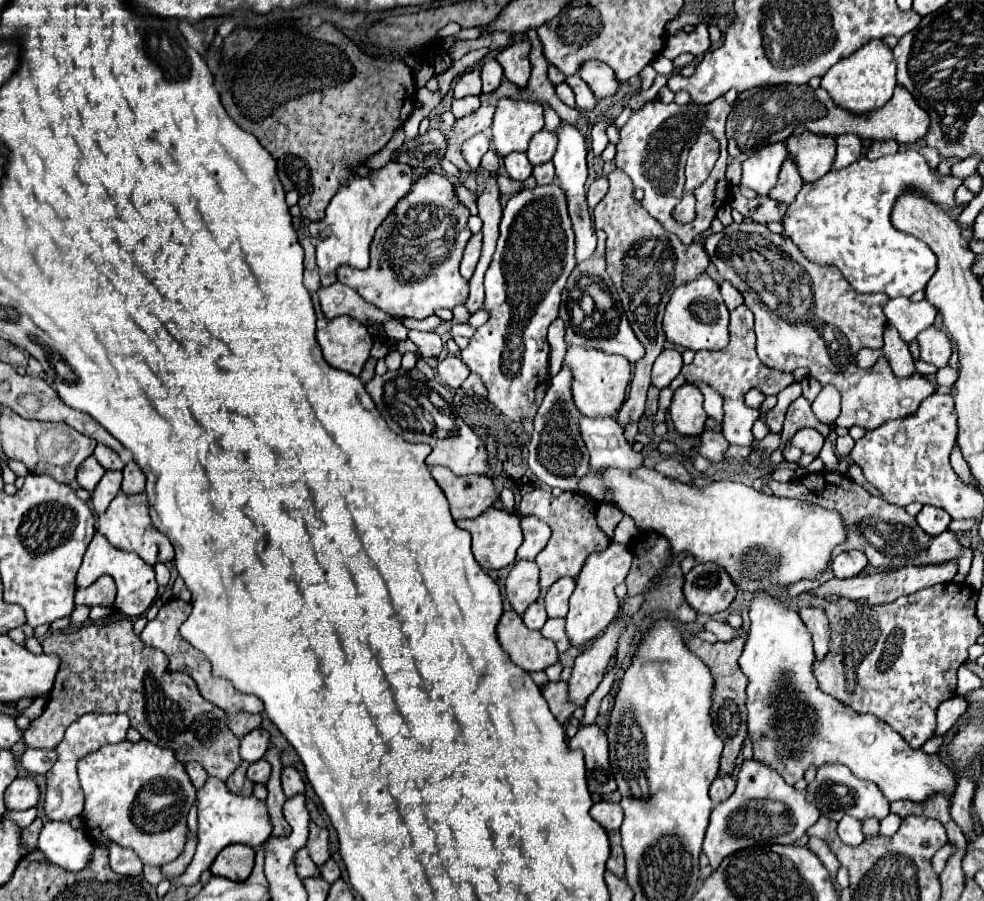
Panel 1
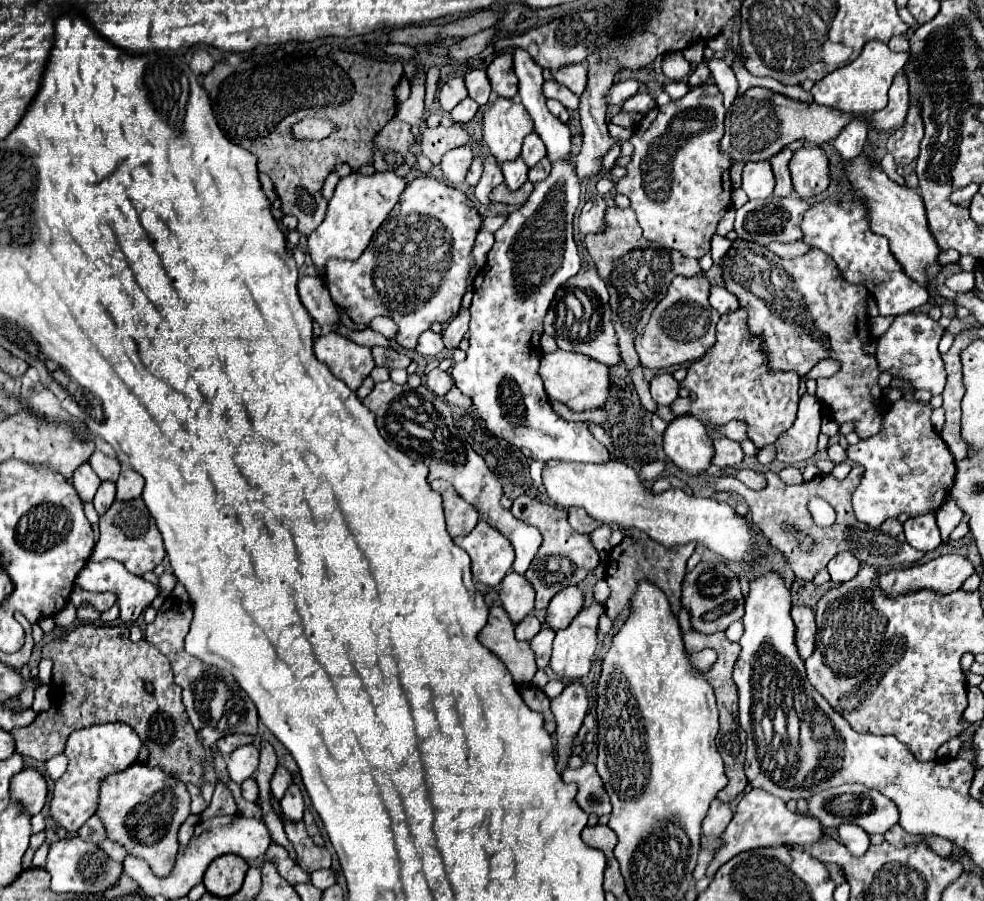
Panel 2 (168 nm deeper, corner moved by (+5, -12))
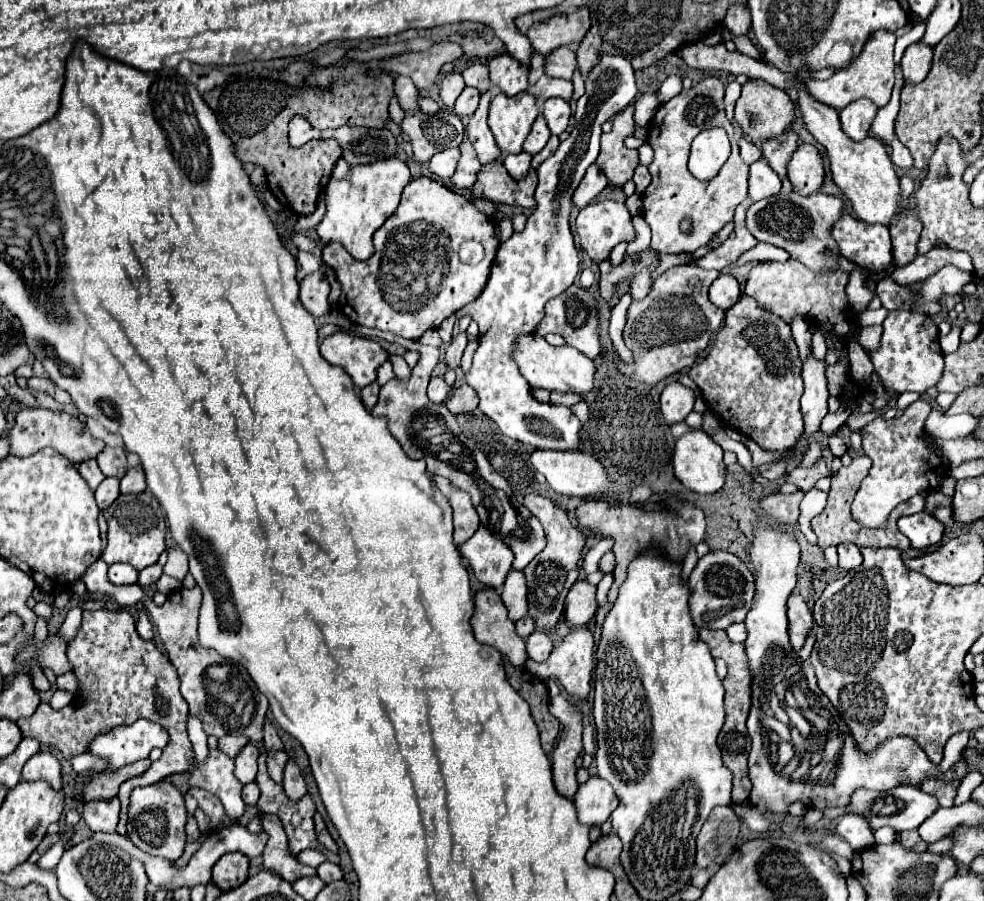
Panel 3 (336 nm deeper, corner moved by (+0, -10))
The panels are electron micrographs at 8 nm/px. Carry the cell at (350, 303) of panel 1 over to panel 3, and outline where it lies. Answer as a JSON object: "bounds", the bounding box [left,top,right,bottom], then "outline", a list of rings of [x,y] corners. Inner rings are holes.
{"bounds":[299,273,331,317],"outline":[[[313,273],[301,281],[299,299],[313,317],[321,317],[329,311],[329,291],[331,285],[327,277],[323,273]]]}

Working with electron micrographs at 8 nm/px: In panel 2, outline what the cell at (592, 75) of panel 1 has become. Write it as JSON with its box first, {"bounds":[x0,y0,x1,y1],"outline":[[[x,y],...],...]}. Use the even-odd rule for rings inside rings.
{"bounds":[554,63,586,95],"outline":[[[576,63],[576,65],[570,65],[570,67],[562,67],[562,69],[554,71],[554,81],[566,85],[572,93],[580,95],[586,87],[586,65]]]}

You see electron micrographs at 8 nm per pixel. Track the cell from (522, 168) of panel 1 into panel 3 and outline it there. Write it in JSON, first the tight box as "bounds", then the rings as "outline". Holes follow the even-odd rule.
{"bounds":[503,153,531,181],"outline":[[[517,153],[517,155],[507,155],[505,159],[503,159],[503,165],[505,165],[505,169],[509,171],[509,175],[513,177],[513,179],[517,179],[517,181],[521,181],[527,173],[529,173],[529,169],[531,169],[531,155],[529,153]]]}

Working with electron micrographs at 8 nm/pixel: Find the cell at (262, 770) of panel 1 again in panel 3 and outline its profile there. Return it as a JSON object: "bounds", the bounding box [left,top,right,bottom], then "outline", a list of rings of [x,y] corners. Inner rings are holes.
{"bounds":[243,781,259,805],"outline":[[[253,781],[253,783],[247,783],[247,785],[243,787],[243,801],[245,801],[247,805],[255,805],[257,799],[259,799],[259,787],[257,787],[257,783],[255,783],[255,781]]]}

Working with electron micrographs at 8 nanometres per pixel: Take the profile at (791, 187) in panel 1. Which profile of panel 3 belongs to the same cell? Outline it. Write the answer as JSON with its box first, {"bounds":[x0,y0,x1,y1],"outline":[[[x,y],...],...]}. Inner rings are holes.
{"bounds":[761,131,797,191],"outline":[[[787,131],[787,133],[783,133],[783,137],[775,137],[775,141],[765,141],[761,145],[763,157],[769,161],[769,165],[775,169],[775,173],[781,177],[785,191],[791,189],[789,177],[787,177],[787,163],[791,159],[791,155],[795,153],[795,149],[797,149],[795,131]]]}

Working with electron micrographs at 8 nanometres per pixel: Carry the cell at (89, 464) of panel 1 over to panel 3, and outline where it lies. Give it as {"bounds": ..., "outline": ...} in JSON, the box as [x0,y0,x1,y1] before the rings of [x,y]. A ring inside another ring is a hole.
{"bounds":[79,459,105,491],"outline":[[[87,459],[79,465],[79,473],[81,477],[87,481],[87,485],[91,487],[91,491],[95,491],[99,487],[99,483],[105,479],[105,475],[101,473],[101,469],[97,467],[95,459]]]}

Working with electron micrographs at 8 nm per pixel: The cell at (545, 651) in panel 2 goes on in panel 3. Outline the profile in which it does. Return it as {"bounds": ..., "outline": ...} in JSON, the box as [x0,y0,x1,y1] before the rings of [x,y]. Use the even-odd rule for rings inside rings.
{"bounds":[525,631,553,661],"outline":[[[535,631],[525,641],[527,641],[527,655],[529,655],[529,659],[533,659],[533,661],[547,661],[547,657],[551,655],[551,649],[553,649],[551,635],[547,635],[545,631]]]}

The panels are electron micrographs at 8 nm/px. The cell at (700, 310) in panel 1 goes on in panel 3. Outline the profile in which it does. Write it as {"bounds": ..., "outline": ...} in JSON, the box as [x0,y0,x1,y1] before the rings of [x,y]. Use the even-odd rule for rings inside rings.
{"bounds":[615,265,725,385],"outline":[[[677,265],[667,269],[653,283],[653,291],[643,301],[631,303],[623,339],[635,355],[635,363],[625,365],[619,361],[619,357],[615,357],[619,369],[623,369],[635,381],[655,385],[671,373],[691,367],[699,353],[707,349],[711,335],[719,329],[725,317],[725,311],[715,307],[707,297],[709,285],[717,275],[719,271],[705,271],[697,265]]]}

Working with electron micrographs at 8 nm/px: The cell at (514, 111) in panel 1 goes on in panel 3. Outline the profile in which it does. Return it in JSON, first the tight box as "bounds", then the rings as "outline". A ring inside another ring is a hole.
{"bounds":[489,91,539,153],"outline":[[[527,91],[507,97],[499,93],[489,107],[489,127],[493,131],[497,147],[507,153],[521,153],[523,141],[529,135],[539,109],[535,97]]]}

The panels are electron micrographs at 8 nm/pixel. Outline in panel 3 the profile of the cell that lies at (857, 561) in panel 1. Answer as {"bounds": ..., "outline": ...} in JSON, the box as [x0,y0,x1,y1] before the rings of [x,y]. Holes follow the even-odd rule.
{"bounds":[837,543,861,571],"outline":[[[843,543],[837,547],[837,553],[839,553],[839,567],[843,571],[851,571],[851,569],[857,569],[859,563],[861,563],[861,551],[857,545],[851,545],[851,543]]]}

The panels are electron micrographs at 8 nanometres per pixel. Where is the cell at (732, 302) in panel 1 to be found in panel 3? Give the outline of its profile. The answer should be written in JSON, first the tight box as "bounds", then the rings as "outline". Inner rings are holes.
{"bounds":[709,275,741,311],"outline":[[[719,275],[719,277],[713,281],[711,289],[709,289],[709,299],[711,299],[717,307],[721,307],[721,309],[725,309],[725,311],[727,311],[731,305],[735,305],[735,301],[739,301],[739,297],[741,297],[739,283],[737,283],[737,279],[731,277],[731,275]]]}

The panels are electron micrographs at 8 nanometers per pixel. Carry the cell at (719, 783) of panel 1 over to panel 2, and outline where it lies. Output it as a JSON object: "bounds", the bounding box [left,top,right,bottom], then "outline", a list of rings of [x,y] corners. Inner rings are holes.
{"bounds":[700,801,732,853],"outline":[[[714,801],[702,821],[702,839],[700,839],[700,847],[702,851],[714,853],[718,847],[722,847],[722,831],[726,829],[726,825],[732,819],[732,811],[726,803],[722,801]]]}

